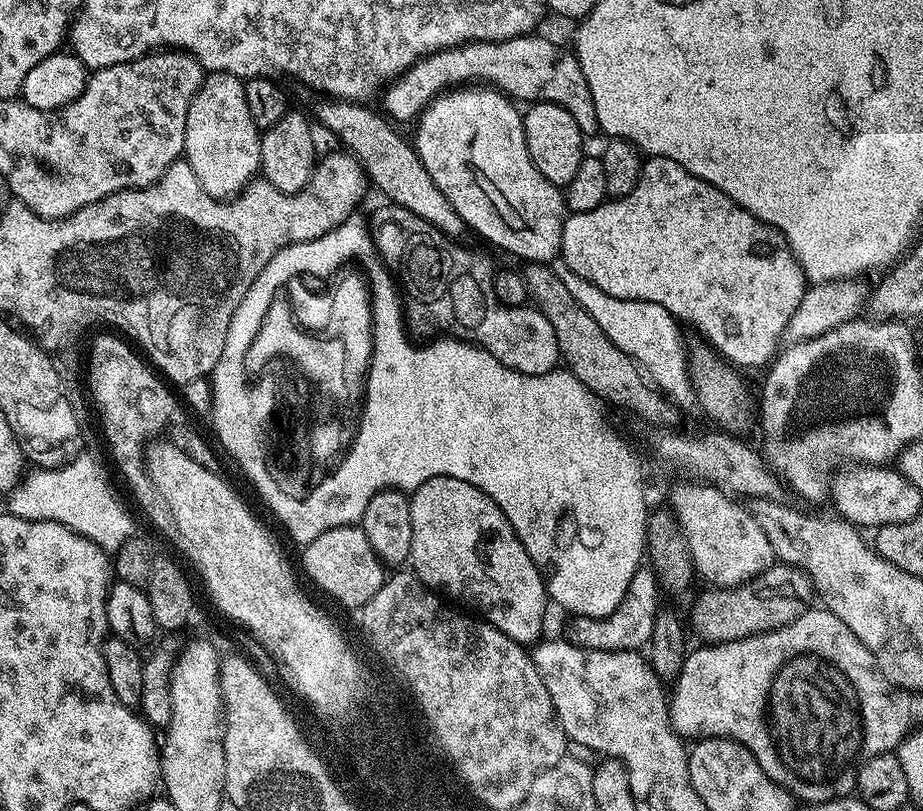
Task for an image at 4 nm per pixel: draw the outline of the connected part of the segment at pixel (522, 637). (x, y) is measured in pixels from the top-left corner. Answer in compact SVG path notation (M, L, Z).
M453 476L430 478L411 493L410 526L412 527L410 568L427 588L449 601L457 600L452 602L479 614L487 623L502 630L502 634L506 634L514 642L532 646L541 639L544 611L550 608L544 577L534 566L530 554L526 554L526 546L522 546L506 514L502 514L499 506L485 492L478 490L478 486L470 482L462 482L462 478Z

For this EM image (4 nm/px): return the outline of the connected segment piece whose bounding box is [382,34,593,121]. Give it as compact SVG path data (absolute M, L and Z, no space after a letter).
M536 35L516 36L513 40L503 42L473 42L467 46L445 48L441 52L434 53L433 56L425 56L424 59L419 60L415 66L408 69L403 76L399 77L383 93L382 101L384 100L385 108L383 108L383 111L393 121L412 119L412 121L415 121L423 113L424 109L445 90L453 89L455 86L467 85L464 84L467 80L476 80L472 82L489 80L492 83L489 85L495 86L509 98L516 98L516 95L520 95L522 99L528 100L527 102L532 102L537 98L554 97L555 103L561 104L570 115L577 118L591 117L593 110L590 86L586 86L586 74L582 74L582 66L576 61L575 55L569 49L567 52L566 49L559 48L554 41L547 40L544 36Z

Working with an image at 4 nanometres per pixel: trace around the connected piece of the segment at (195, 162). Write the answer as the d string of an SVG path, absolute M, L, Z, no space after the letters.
M225 72L207 73L186 114L183 154L202 188L219 198L241 193L260 172L261 135L261 129L254 126L254 118L250 118L244 81Z

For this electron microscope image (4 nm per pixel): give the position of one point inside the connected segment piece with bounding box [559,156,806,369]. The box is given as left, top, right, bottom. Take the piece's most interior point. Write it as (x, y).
(676, 240)

